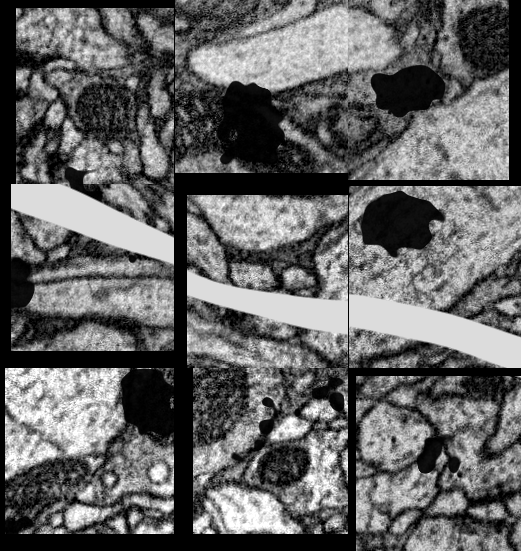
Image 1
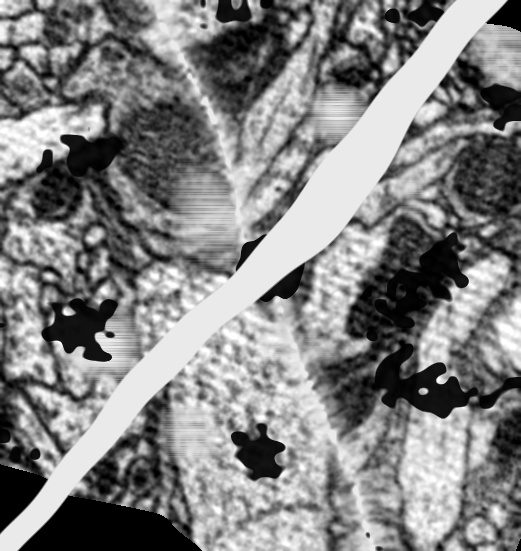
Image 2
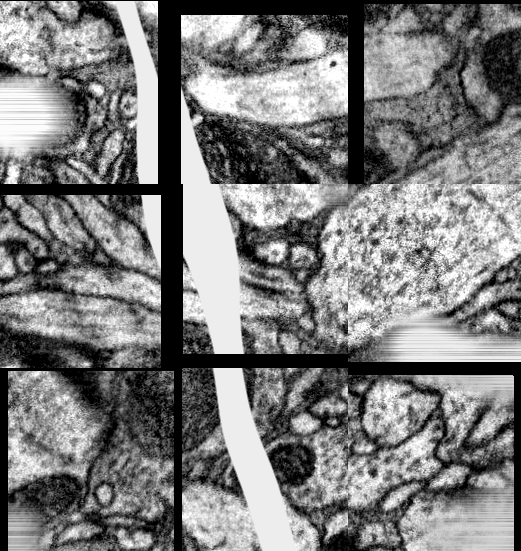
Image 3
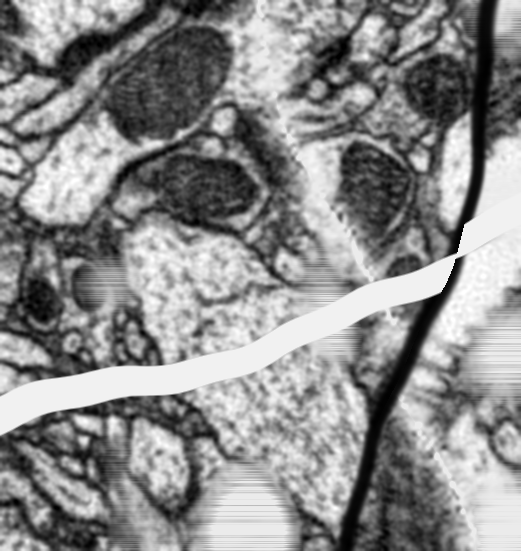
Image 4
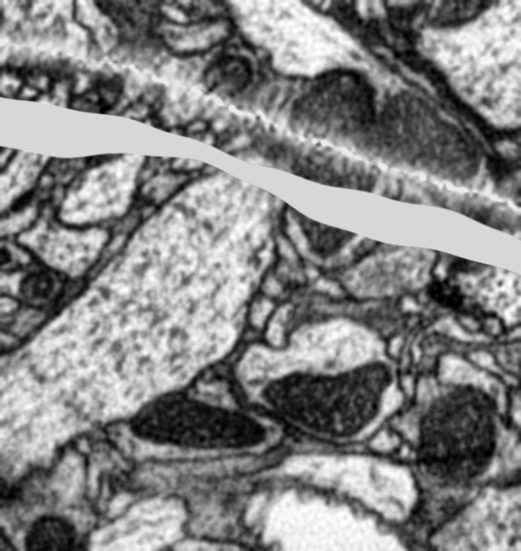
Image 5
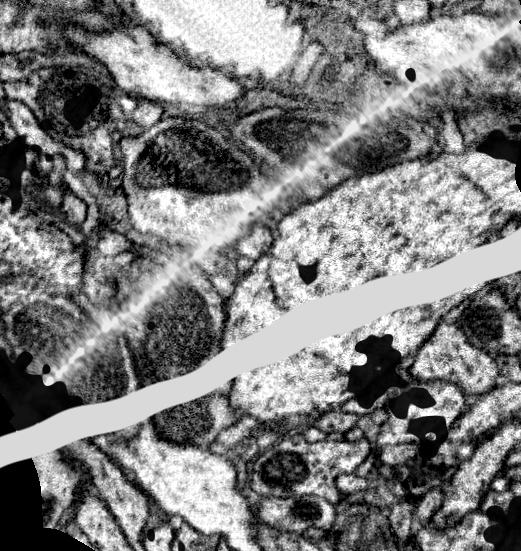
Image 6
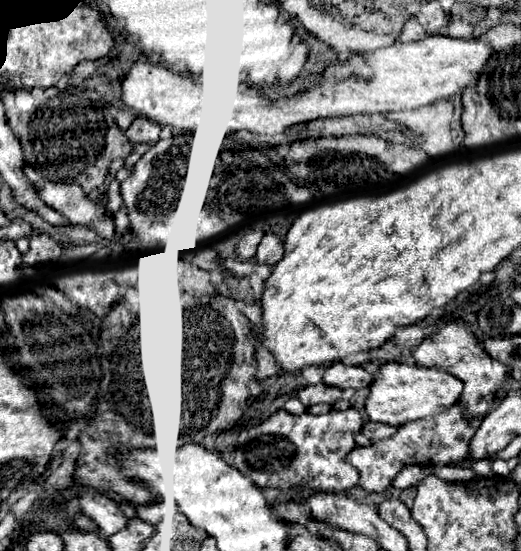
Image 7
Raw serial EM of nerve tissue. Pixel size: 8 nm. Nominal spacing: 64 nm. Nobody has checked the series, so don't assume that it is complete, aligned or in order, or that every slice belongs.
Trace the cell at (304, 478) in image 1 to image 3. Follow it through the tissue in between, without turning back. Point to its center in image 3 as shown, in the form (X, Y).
(315, 471)

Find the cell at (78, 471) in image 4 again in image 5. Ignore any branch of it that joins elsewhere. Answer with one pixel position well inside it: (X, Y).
(38, 29)

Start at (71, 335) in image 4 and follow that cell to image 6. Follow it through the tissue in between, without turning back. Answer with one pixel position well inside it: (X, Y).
(349, 484)

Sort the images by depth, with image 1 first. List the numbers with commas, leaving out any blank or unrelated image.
1, 3, 2, 7, 5, 6, 4

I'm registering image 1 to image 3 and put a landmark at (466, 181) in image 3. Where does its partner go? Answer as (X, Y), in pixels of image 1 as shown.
(436, 160)

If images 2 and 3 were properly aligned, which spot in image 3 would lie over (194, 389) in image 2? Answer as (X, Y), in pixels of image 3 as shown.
(391, 306)

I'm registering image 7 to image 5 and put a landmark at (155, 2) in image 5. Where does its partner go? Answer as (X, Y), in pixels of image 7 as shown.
(340, 534)

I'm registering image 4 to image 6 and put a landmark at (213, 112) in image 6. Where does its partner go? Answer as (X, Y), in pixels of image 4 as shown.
(426, 221)

